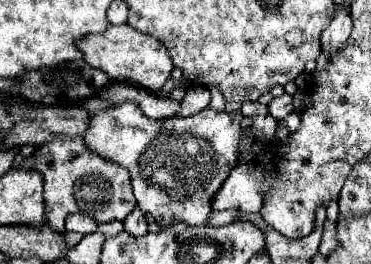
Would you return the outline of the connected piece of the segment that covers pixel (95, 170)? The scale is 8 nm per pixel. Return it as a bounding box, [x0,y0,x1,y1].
[32,136,136,234]

